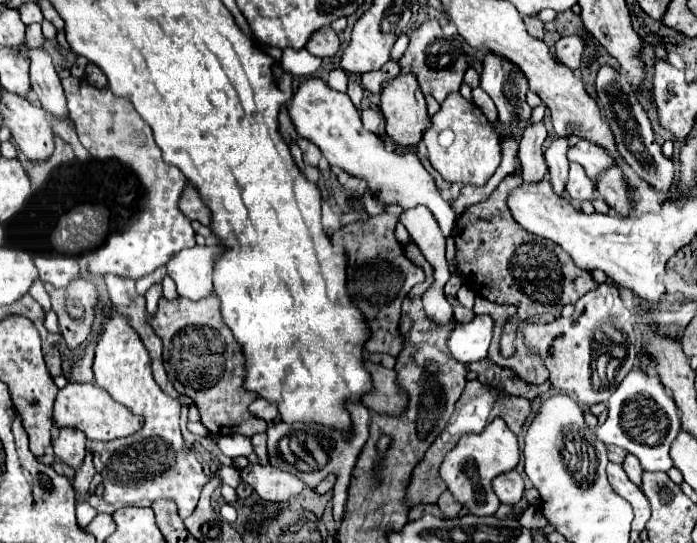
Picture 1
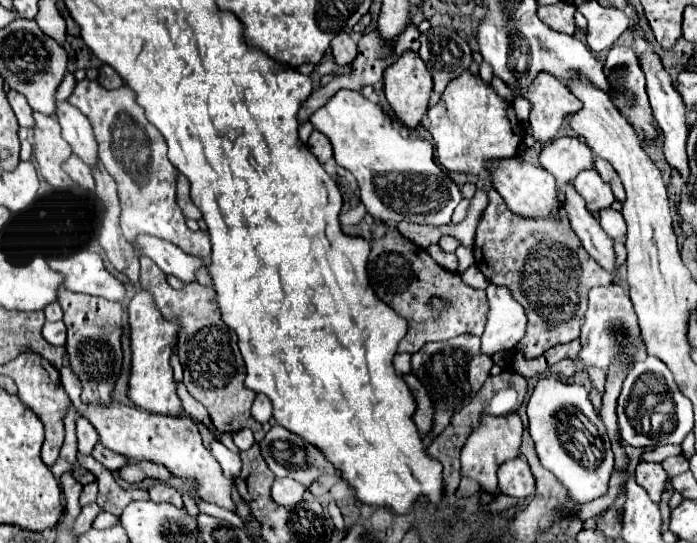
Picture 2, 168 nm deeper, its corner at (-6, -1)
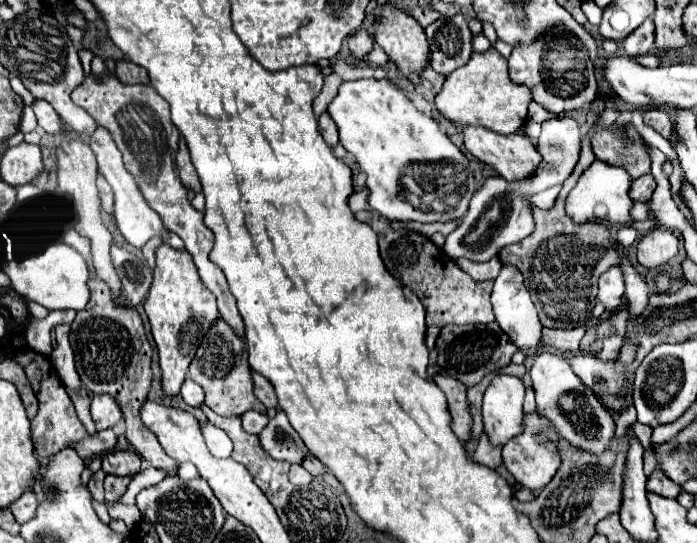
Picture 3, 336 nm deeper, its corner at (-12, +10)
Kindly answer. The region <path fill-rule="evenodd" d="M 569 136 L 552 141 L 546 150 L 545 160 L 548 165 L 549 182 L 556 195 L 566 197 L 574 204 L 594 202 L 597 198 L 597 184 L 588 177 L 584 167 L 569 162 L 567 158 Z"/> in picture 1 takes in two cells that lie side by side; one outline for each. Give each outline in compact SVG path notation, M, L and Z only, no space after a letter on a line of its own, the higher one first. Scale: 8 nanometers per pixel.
M569 136L559 137L552 141L546 150L545 160L548 165L549 182L556 195L566 197L566 187L569 175L569 160L567 158Z
M569 162L569 175L566 187L566 198L574 204L594 202L598 196L597 184L588 177L584 167Z

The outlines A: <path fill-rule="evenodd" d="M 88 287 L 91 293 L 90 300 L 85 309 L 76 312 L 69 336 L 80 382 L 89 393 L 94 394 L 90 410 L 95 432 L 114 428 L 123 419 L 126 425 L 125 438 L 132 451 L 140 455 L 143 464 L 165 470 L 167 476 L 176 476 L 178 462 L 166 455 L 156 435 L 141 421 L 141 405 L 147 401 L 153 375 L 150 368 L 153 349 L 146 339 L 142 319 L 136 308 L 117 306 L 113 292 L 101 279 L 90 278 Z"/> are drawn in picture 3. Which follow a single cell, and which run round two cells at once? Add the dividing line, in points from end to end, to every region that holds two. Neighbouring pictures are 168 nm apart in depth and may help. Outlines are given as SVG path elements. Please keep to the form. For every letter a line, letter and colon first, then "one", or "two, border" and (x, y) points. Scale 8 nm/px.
A: two, border (94, 394), (107, 393), (119, 405), (123, 418)

